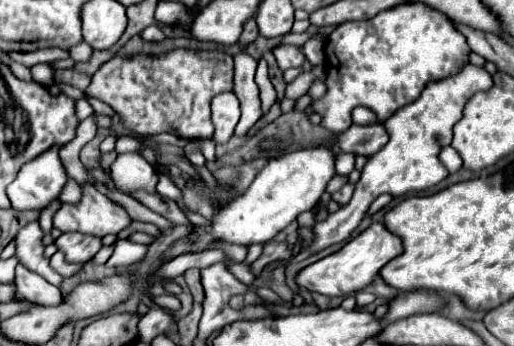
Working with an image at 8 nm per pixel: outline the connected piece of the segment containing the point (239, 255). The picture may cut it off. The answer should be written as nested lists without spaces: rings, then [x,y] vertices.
[[[222,241],[215,242],[213,248],[221,249],[228,257],[239,263],[244,262],[248,252],[247,248],[244,246],[229,244]]]

